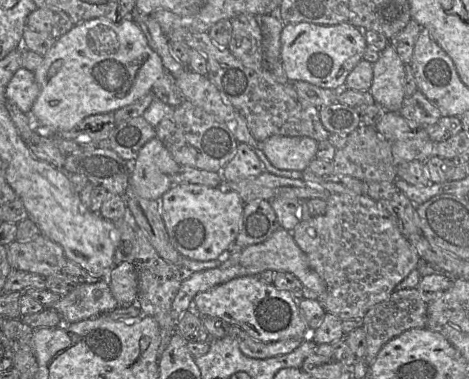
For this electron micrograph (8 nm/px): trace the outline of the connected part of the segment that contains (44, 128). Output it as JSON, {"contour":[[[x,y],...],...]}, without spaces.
{"contour":[[[106,18],[86,20],[75,24],[69,32],[59,37],[43,55],[42,63],[34,71],[40,92],[31,112],[27,114],[35,124],[34,132],[42,136],[68,131],[90,115],[114,112],[136,102],[152,92],[154,84],[165,71],[161,57],[149,46],[134,21],[111,22]]]}

